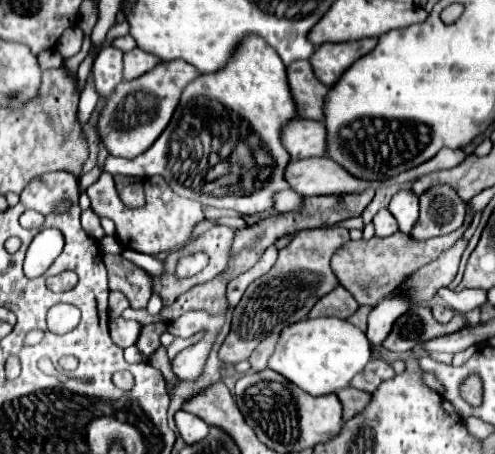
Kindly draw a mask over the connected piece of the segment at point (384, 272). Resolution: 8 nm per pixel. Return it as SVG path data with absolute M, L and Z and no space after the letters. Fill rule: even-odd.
M467 206L464 224L453 231L451 235L435 237L429 241L415 241L411 237L405 237L403 233L393 233L391 237L379 239L373 237L369 241L349 241L343 245L331 259L331 269L339 279L339 285L343 285L359 305L377 305L383 297L387 297L407 275L417 271L419 267L427 265L429 261L435 261L439 253L449 249L463 233L468 229L472 221L470 208Z

